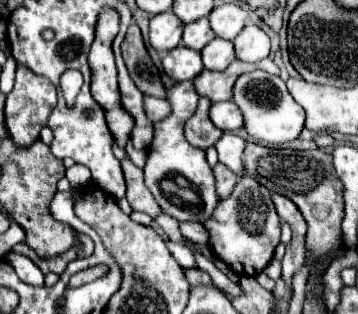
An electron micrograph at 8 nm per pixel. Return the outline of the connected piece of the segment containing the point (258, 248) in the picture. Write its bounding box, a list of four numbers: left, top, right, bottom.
[205,177,281,275]

